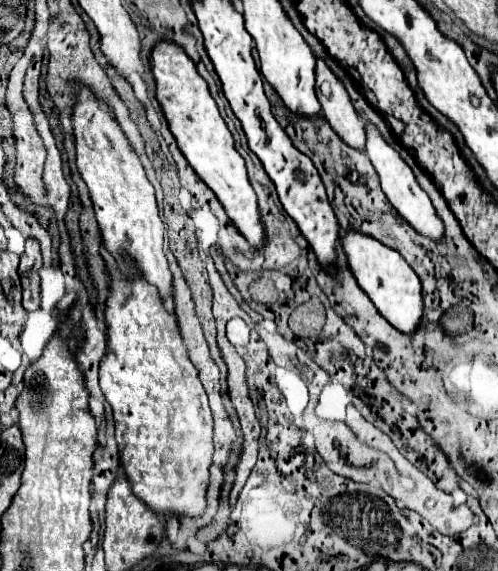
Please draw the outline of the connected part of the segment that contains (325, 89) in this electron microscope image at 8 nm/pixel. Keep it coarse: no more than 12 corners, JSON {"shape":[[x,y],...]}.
{"shape":[[316,63],[316,95],[334,133],[364,151],[364,121],[340,79]]}

